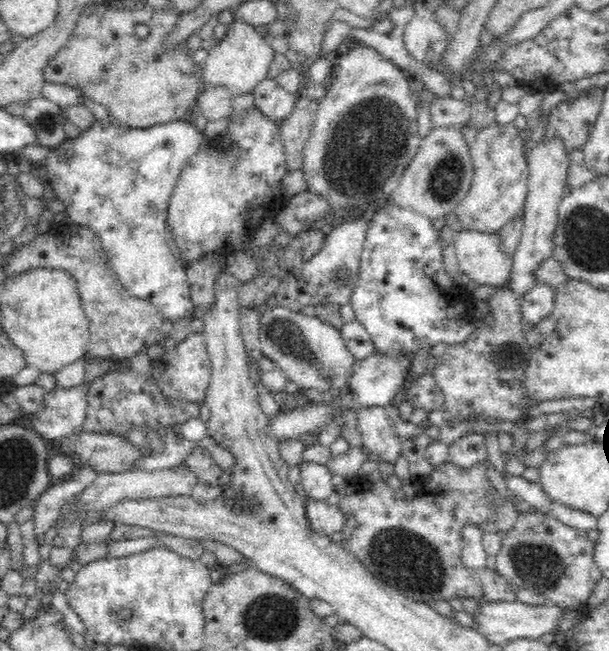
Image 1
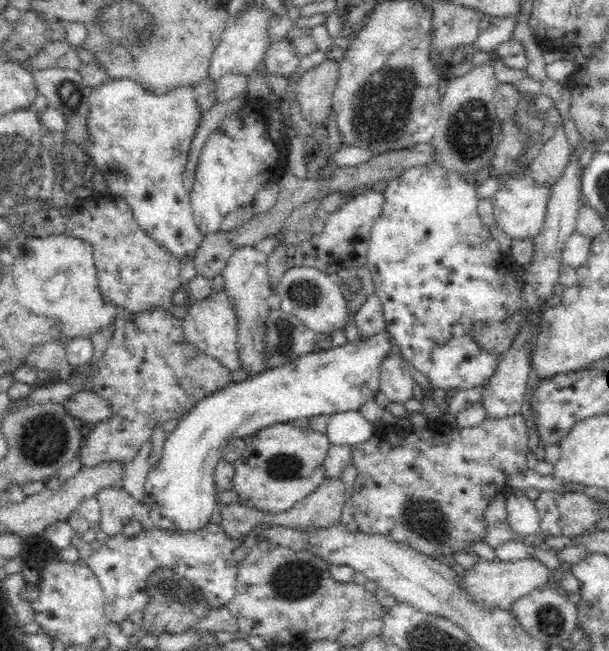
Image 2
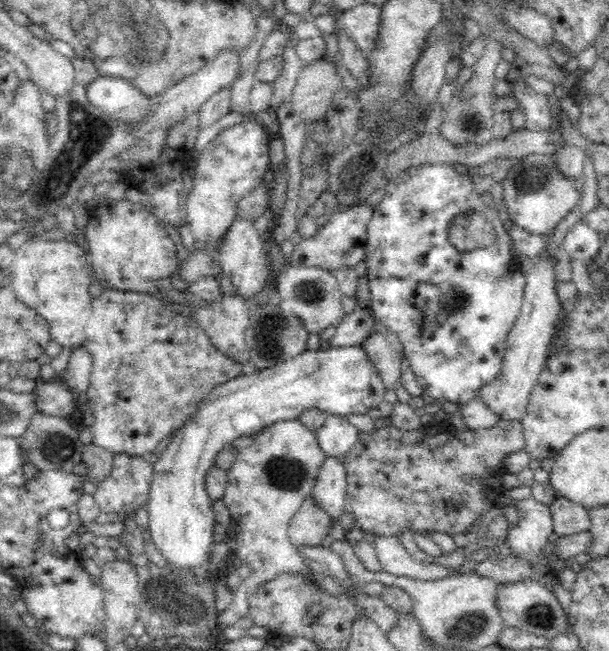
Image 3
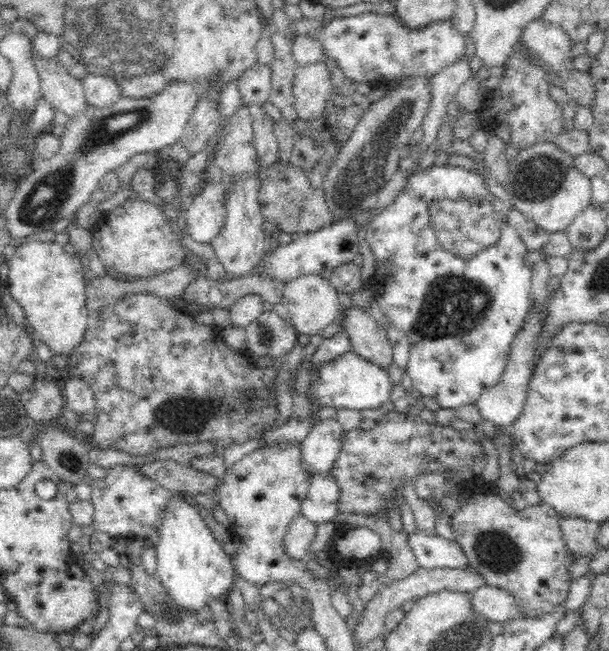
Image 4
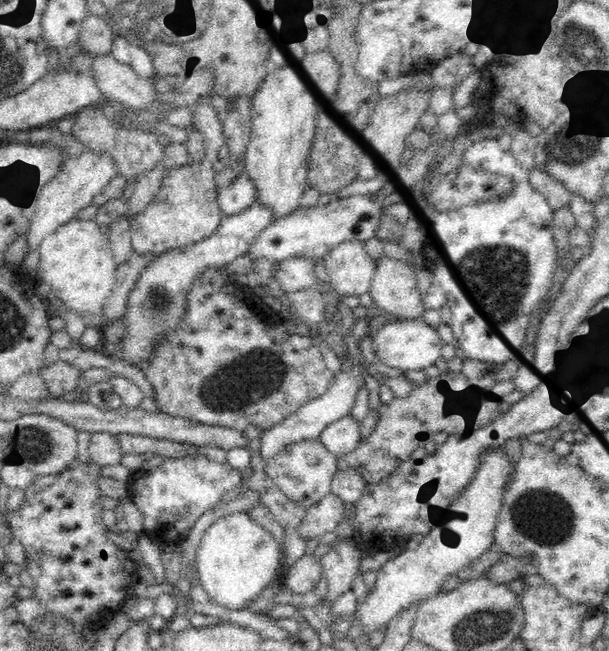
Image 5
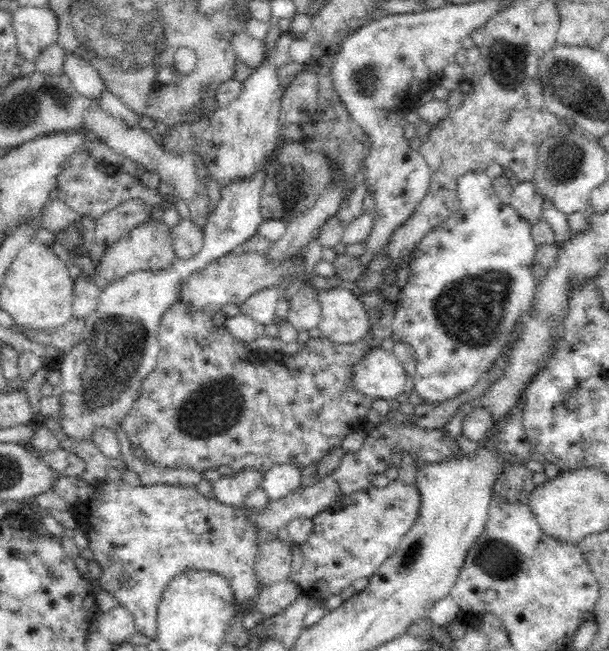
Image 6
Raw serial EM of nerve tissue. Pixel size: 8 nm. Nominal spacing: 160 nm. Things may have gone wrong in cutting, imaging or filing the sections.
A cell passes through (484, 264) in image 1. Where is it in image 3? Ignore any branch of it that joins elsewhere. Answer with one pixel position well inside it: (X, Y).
(538, 198)

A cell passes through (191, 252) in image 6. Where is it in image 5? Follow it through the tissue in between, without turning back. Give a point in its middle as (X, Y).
(236, 196)

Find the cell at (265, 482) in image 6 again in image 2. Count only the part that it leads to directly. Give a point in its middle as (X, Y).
(347, 428)

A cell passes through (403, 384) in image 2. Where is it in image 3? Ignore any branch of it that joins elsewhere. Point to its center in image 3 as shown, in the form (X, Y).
(381, 353)

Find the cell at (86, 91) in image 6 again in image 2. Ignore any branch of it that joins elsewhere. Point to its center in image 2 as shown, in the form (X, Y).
(140, 141)

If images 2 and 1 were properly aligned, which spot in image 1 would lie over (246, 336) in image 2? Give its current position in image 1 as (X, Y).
(223, 374)

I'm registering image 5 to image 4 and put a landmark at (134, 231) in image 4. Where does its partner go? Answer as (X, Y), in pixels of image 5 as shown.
(171, 201)

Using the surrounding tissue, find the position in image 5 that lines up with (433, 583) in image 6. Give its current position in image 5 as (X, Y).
(477, 547)

